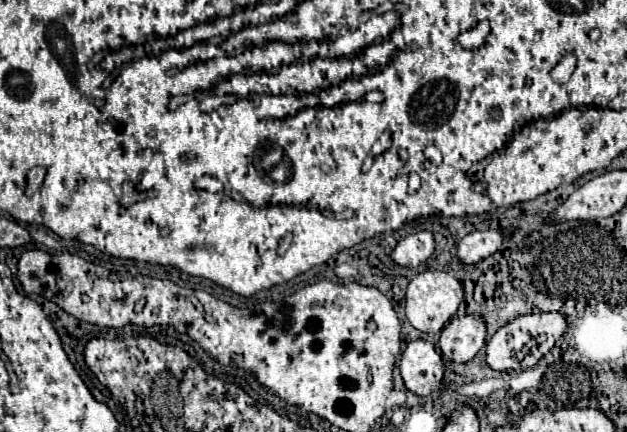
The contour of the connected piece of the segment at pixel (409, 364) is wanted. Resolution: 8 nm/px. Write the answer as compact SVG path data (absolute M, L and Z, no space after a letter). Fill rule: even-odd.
M416 339L408 343L406 351L402 353L400 373L408 391L426 397L440 389L446 373L446 365L442 355L436 351L432 343L426 343L424 339Z

